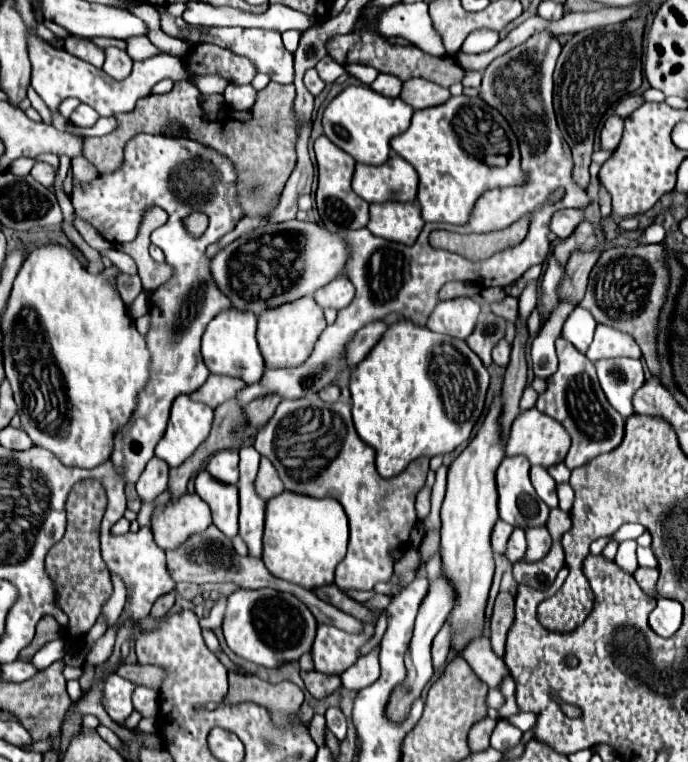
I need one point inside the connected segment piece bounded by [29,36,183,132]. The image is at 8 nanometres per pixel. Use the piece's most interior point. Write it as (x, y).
(56, 75)

